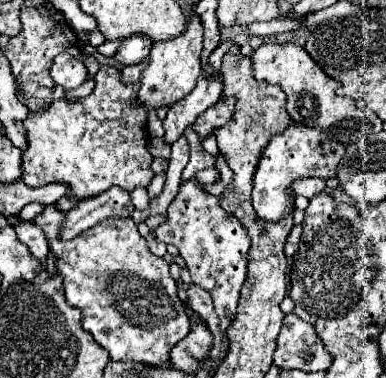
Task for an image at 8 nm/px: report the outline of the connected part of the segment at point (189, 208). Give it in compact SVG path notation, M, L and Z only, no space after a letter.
M189 178L181 184L179 194L167 210L167 222L161 224L155 232L155 238L165 244L173 244L179 250L179 256L185 260L191 278L195 284L209 290L215 312L219 316L219 330L223 332L223 352L229 352L227 328L237 314L239 292L247 276L249 246L251 240L237 218L231 218L221 206L219 200L201 188L197 178Z

